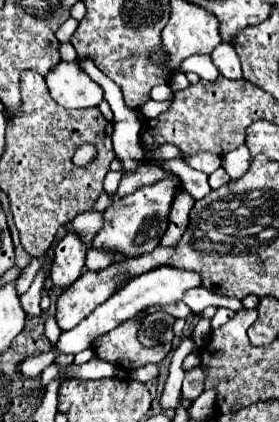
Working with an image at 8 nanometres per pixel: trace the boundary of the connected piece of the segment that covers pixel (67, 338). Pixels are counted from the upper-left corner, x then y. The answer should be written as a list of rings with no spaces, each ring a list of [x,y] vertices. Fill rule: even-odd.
[[[162,265],[162,267],[156,267],[152,271],[146,271],[138,277],[132,277],[130,283],[126,287],[122,287],[118,293],[114,293],[106,303],[102,303],[100,307],[96,307],[96,311],[92,315],[88,315],[82,323],[78,323],[78,327],[70,329],[70,331],[64,331],[58,339],[58,347],[48,351],[48,353],[42,353],[38,357],[30,357],[22,363],[20,367],[20,373],[30,379],[30,377],[36,377],[42,373],[42,369],[46,365],[52,365],[54,363],[54,353],[80,353],[84,349],[90,349],[94,339],[100,337],[102,333],[118,327],[118,323],[124,323],[126,319],[132,319],[138,311],[142,311],[144,307],[154,307],[154,305],[170,305],[170,303],[176,303],[178,299],[182,299],[182,295],[192,289],[192,287],[200,287],[202,285],[202,277],[196,273],[196,271],[186,271],[186,269],[178,269],[178,267],[170,267],[170,265]]]

